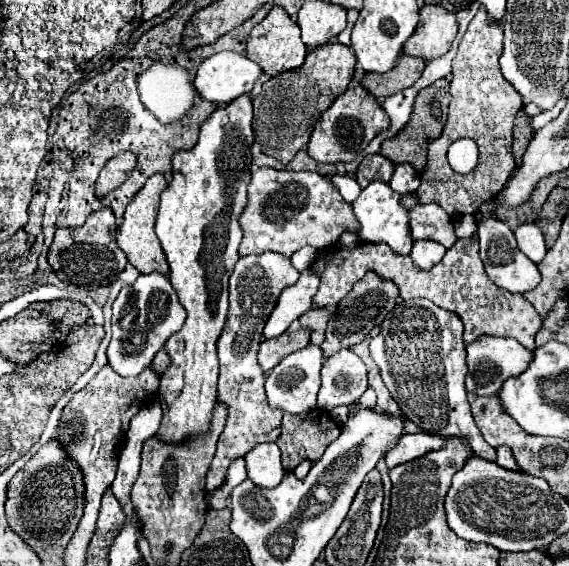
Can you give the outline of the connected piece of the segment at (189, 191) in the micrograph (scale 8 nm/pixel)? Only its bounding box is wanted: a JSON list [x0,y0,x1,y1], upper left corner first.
[154,93,254,445]

